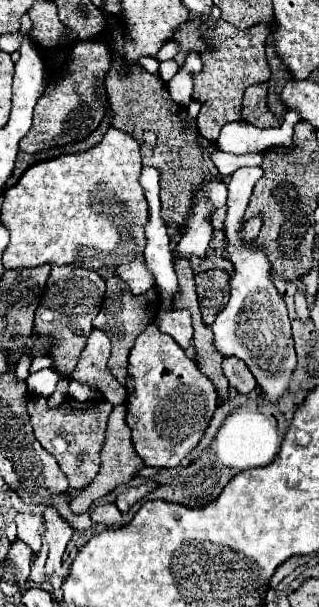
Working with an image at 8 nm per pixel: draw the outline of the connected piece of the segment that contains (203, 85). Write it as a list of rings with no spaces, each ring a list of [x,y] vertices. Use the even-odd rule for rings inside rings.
[[[190,17],[178,33],[174,33],[174,39],[180,41],[180,53],[174,57],[176,63],[182,63],[182,53],[188,53],[190,49],[198,51],[204,61],[204,71],[198,73],[194,81],[194,99],[202,103],[200,115],[198,115],[198,129],[200,135],[206,139],[216,141],[222,125],[240,121],[240,105],[242,105],[242,93],[256,83],[264,83],[270,79],[270,69],[264,53],[264,43],[270,33],[270,27],[266,23],[252,25],[250,29],[236,29],[234,25],[218,19],[214,21],[208,17]]]

